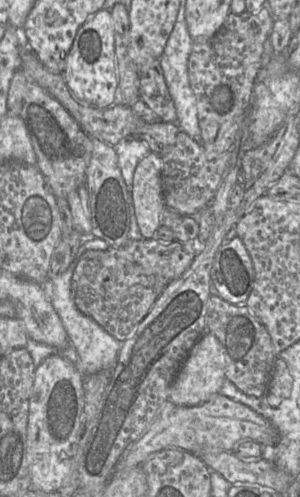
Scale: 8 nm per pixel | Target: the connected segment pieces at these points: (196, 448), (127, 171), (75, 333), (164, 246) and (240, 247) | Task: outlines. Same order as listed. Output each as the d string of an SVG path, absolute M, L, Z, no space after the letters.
M220 393L198 406L180 406L166 401L148 430L124 451L115 468L141 466L154 453L169 448L192 454L231 452L235 444L244 439L251 439L264 448L272 448L278 441L278 432L262 415Z
M129 138L114 146L118 166L129 195L132 195L132 182L135 168L149 152L146 141L139 138Z
M94 237L85 238L77 250L76 256L69 267L61 274L47 278L41 285L46 297L51 302L54 310L60 317L63 327L78 353L80 359L80 372L83 375L90 375L101 370L113 370L117 360L122 342L115 339L104 330L93 318L83 314L76 306L71 295L71 279L74 269L81 256L89 250L107 250L110 246L103 240Z
M152 238L129 240L123 247L147 272L162 276L169 282L179 278L197 254L196 243L181 243L176 240L170 243Z
M236 236L219 248L210 277L218 296L233 305L246 303L254 281L251 257L242 240Z

